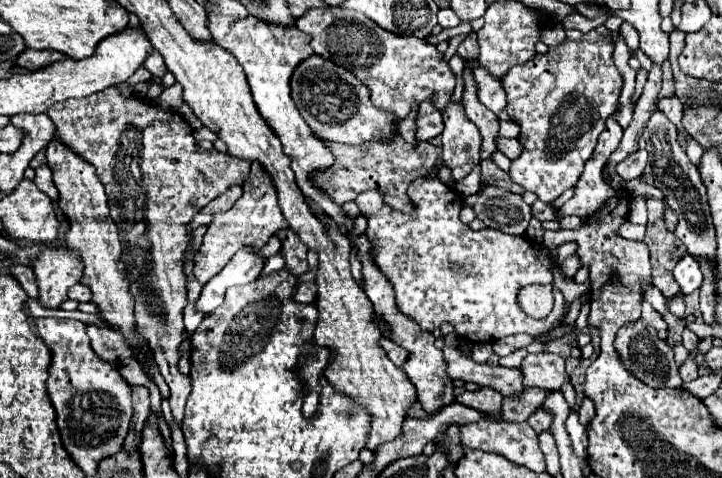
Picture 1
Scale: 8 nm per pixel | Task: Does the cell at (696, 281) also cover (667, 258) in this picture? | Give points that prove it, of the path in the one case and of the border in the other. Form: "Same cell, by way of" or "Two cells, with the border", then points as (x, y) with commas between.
Two cells, with the border (680, 294), (679, 285), (676, 283), (676, 281), (674, 281), (674, 276), (672, 275), (672, 273), (674, 272), (675, 266), (687, 254)

